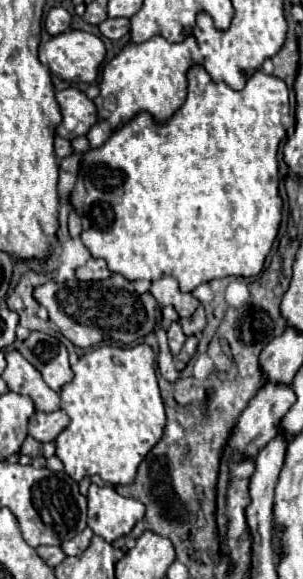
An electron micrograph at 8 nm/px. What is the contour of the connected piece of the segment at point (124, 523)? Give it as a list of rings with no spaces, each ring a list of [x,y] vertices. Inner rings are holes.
[[[91,484],[87,492],[87,512],[87,526],[105,542],[113,542],[131,532],[145,516],[145,506],[139,500],[117,494],[115,488]]]

